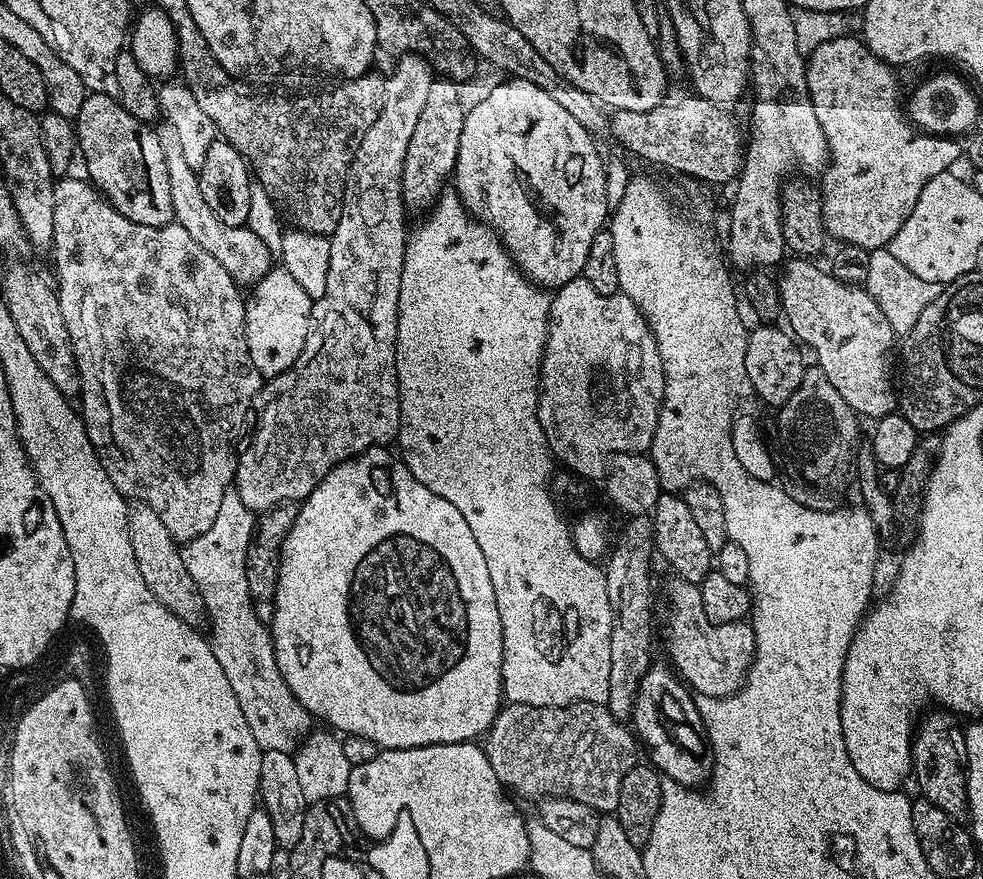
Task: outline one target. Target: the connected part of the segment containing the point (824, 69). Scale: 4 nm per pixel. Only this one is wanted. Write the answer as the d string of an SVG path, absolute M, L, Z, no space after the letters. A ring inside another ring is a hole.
M845 34L834 38L830 42L822 42L822 46L818 46L818 50L807 53L806 78L808 79L808 89L812 95L812 105L818 114L818 122L822 126L822 134L828 139L828 158L826 171L823 173L822 179L822 214L824 215L824 229L833 241L838 240L841 245L857 244L858 247L871 250L873 248L886 248L888 243L892 241L892 236L898 234L898 230L902 230L902 222L906 222L906 218L910 214L910 210L914 206L914 202L918 202L918 194L922 194L922 186L926 186L926 182L930 182L930 178L934 178L938 174L949 171L953 167L952 163L956 159L961 159L962 148L955 139L945 138L943 136L929 135L924 131L919 131L910 123L907 115L902 111L902 100L896 97L896 76L893 65L888 64L885 60L880 60L865 46L863 39L852 37L852 34ZM884 212L892 212L888 216L888 229L884 232Z

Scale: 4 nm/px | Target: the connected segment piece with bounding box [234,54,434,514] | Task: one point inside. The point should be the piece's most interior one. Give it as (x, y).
(341, 397)

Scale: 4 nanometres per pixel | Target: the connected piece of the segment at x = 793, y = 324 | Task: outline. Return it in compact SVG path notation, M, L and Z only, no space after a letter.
M808 258L789 259L780 270L778 283L780 301L784 307L783 319L788 319L787 327L801 345L809 344L812 347L812 352L816 355L815 363L826 374L826 378L830 378L834 390L838 390L838 394L846 398L846 406L850 406L860 418L881 418L895 413L898 408L898 388L897 385L896 388L892 385L892 368L888 365L894 333L890 330L890 322L886 322L886 314L882 314L878 302L874 302L867 287L846 285L832 276L831 271L824 269L823 272L816 262Z

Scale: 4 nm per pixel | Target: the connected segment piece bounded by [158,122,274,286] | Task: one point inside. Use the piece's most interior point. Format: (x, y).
(243, 255)

